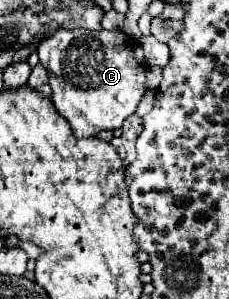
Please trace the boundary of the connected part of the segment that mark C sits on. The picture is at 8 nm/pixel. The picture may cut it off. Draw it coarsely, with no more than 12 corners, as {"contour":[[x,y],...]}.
{"contour":[[59,29],[39,43],[75,135],[119,129],[145,87],[123,31]]}

